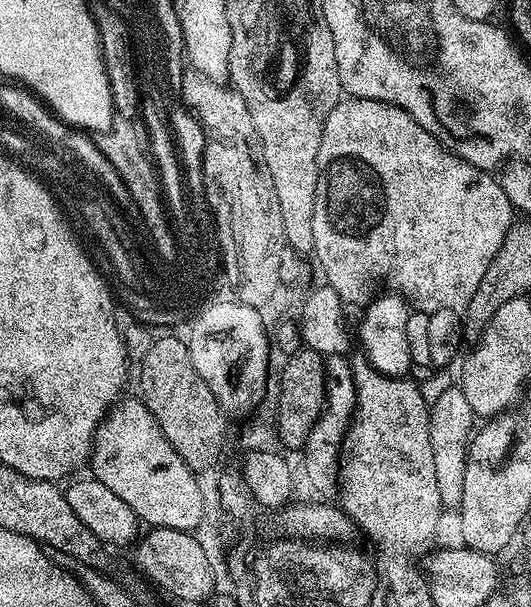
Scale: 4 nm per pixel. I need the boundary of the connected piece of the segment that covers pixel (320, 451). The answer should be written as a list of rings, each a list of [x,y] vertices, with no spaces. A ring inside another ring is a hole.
[[[346,354],[329,355],[325,360],[324,407],[303,445],[301,456],[308,481],[323,494],[320,496],[331,497],[336,494],[339,485],[339,461],[343,454],[343,439],[351,427],[351,418],[355,415],[355,375],[351,371],[351,361]]]

